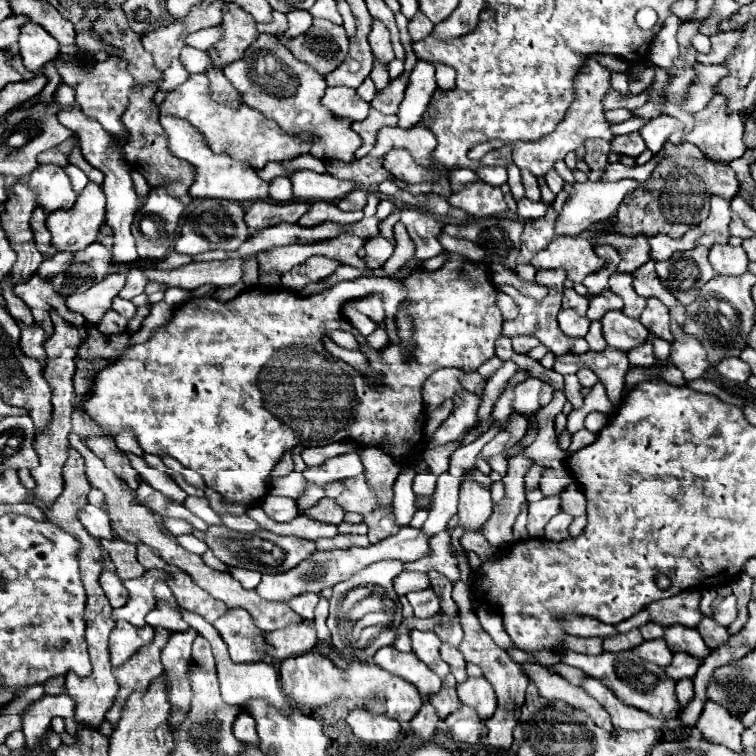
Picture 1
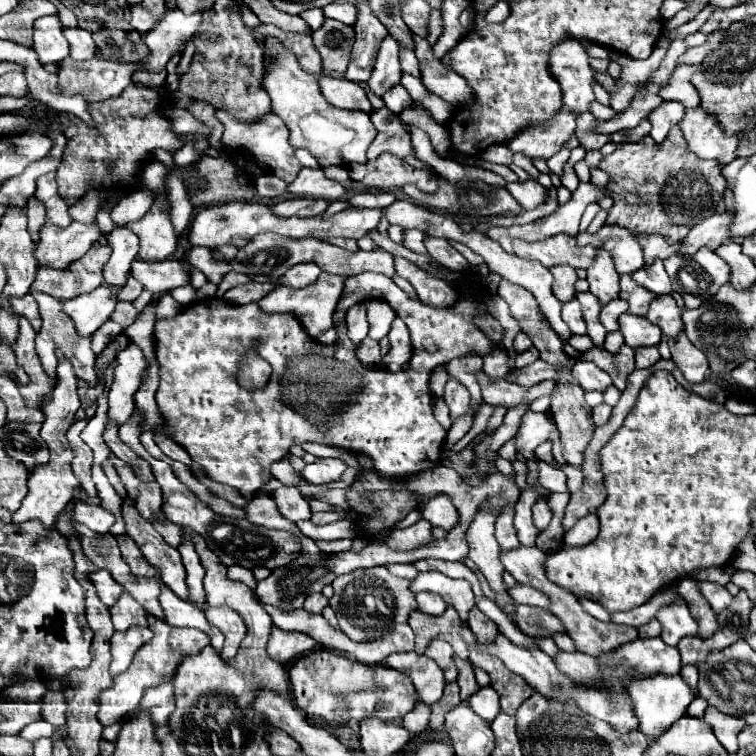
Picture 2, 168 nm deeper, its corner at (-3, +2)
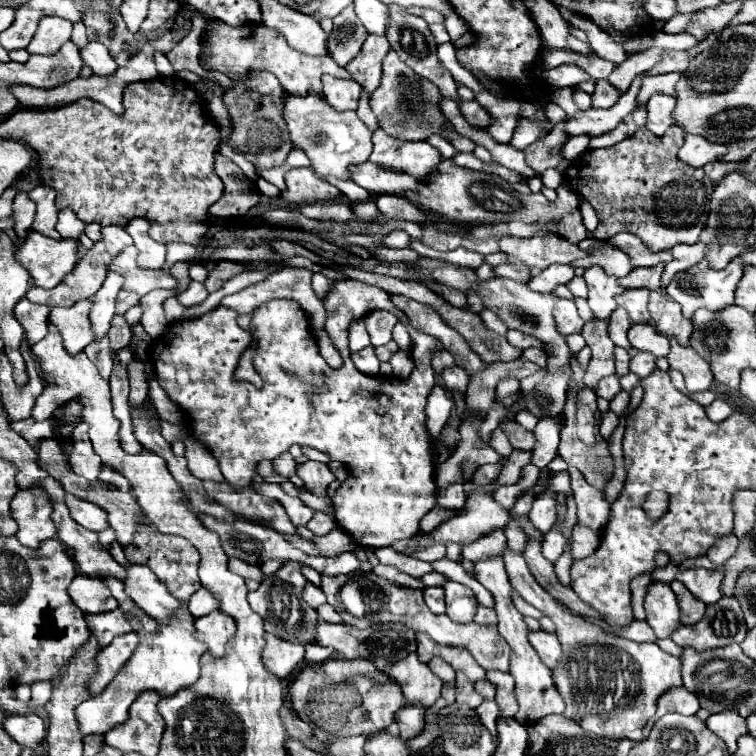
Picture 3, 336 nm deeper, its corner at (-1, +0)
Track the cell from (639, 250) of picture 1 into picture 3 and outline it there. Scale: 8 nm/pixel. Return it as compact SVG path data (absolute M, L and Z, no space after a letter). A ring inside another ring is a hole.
M585 238L579 248L583 252L587 252L587 256L583 260L575 260L571 266L573 268L591 268L593 264L601 264L601 268L605 268L605 272L621 278L627 276L633 266L629 262L629 256L619 252L617 248L613 248L609 242L599 242L595 238Z

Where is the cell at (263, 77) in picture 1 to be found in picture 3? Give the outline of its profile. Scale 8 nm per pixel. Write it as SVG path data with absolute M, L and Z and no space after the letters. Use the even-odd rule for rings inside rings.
M317 94L287 96L285 120L293 146L309 156L313 170L321 178L335 176L341 180L351 180L349 166L365 162L373 150L371 130L359 120L357 112L337 112L335 108L329 108L329 104L325 104L325 100Z

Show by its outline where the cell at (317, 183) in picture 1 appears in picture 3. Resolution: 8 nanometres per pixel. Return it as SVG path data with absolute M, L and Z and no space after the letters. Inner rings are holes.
M297 168L285 174L287 188L281 198L289 204L311 204L311 202L331 202L339 196L339 190L329 182L321 180L313 168Z

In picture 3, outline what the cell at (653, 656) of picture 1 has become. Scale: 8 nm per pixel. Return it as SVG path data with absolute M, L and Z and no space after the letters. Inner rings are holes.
M505 550L503 562L511 586L529 604L555 622L555 634L561 640L563 656L561 664L553 670L553 680L561 698L565 700L563 716L575 720L581 728L597 736L613 740L629 738L633 742L641 742L643 728L657 710L657 696L667 692L667 688L683 686L681 660L663 652L655 642L639 644L625 640L605 632L597 624L585 622L581 616L571 614L533 580L521 554Z

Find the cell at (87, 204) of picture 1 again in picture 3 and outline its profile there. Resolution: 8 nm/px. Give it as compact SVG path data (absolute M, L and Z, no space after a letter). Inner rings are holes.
M29 232L15 256L29 272L33 286L41 288L55 288L77 264L73 240L51 240L39 232Z

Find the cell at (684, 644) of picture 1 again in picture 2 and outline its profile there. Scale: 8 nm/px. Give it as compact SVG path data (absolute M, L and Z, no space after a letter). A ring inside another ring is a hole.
M675 602L675 606L667 606L659 610L657 620L663 626L661 638L669 646L677 646L679 640L685 636L697 636L697 622L693 620L687 604L683 602Z

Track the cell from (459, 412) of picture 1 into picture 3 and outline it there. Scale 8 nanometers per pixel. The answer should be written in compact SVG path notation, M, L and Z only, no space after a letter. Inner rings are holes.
M453 366L453 368L445 368L441 372L441 382L447 390L456 390L465 394L469 378L467 372L461 368L461 366Z

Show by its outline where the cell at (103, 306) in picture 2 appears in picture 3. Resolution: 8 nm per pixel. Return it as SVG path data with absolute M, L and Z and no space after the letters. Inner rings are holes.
M81 300L71 308L51 308L49 312L49 322L59 330L63 346L71 356L83 352L83 348L93 340L89 310L91 300Z

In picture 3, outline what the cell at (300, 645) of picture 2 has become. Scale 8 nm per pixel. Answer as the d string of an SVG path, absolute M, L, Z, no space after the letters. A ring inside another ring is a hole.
M265 634L265 648L261 652L261 660L265 668L275 674L277 678L285 678L293 672L293 668L303 662L305 646L281 640L273 634Z

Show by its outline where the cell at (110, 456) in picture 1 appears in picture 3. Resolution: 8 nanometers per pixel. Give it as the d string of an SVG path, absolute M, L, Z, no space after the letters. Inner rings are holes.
M103 466L98 478L113 484L118 490L128 491L130 489L129 481L123 474L120 474L117 470L113 470L111 466Z

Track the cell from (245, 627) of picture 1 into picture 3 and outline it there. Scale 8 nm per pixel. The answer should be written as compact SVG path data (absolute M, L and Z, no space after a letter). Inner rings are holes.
M211 612L207 616L195 618L195 636L201 640L211 656L221 658L225 654L227 642L235 636L235 620L225 616L225 612Z

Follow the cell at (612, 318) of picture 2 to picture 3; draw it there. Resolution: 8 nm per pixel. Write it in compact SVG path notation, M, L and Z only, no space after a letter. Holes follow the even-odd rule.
M617 308L617 310L611 314L611 318L609 318L609 336L611 336L611 340L613 340L617 346L621 346L621 348L625 348L627 352L633 354L633 346L631 346L629 340L627 340L627 330L629 330L629 328L631 328L631 320L629 320L625 308Z

